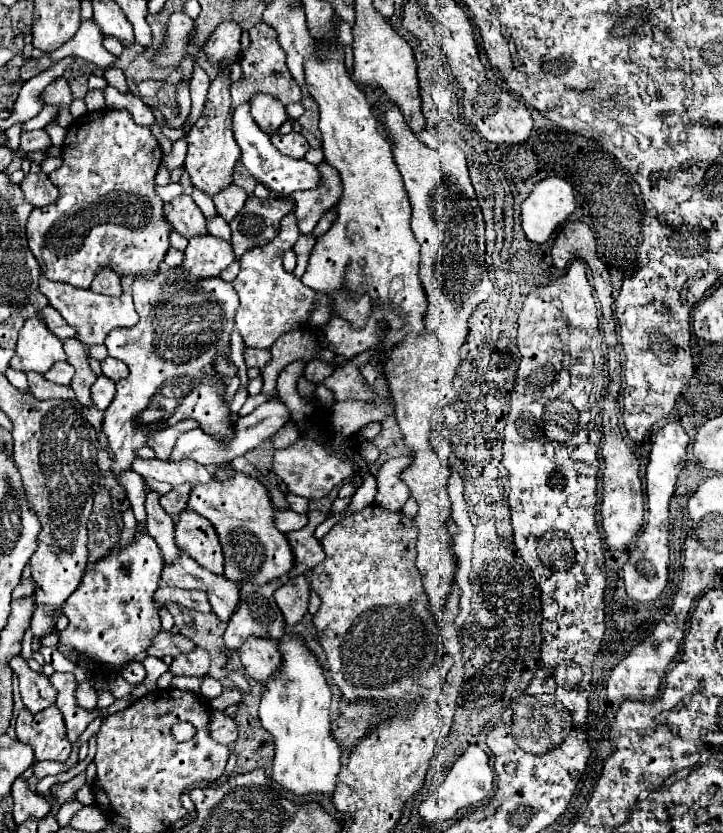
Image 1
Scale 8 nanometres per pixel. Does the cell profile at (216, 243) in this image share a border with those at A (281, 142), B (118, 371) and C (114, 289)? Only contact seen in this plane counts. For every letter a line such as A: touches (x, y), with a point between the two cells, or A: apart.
A: apart
B: apart
C: apart

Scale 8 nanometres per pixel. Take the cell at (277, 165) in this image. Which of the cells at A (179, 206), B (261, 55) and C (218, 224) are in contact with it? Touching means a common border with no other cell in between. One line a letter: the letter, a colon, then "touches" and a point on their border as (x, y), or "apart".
A: apart
B: touches (240, 104)
C: apart

